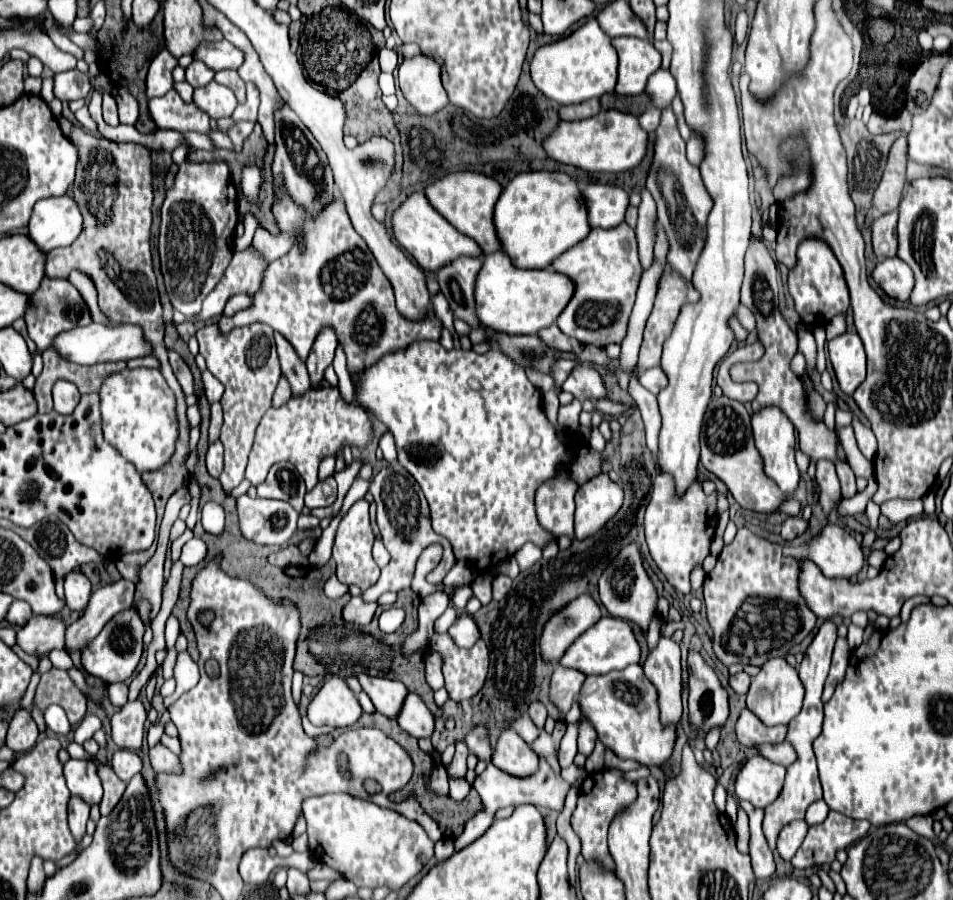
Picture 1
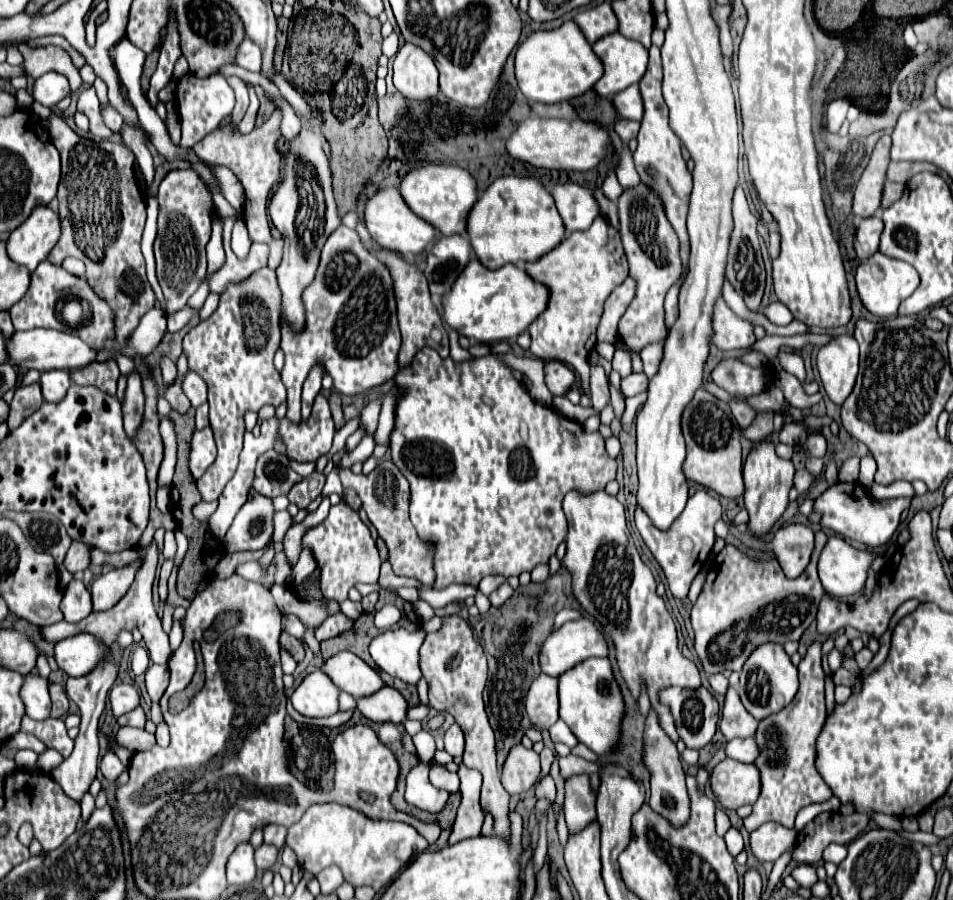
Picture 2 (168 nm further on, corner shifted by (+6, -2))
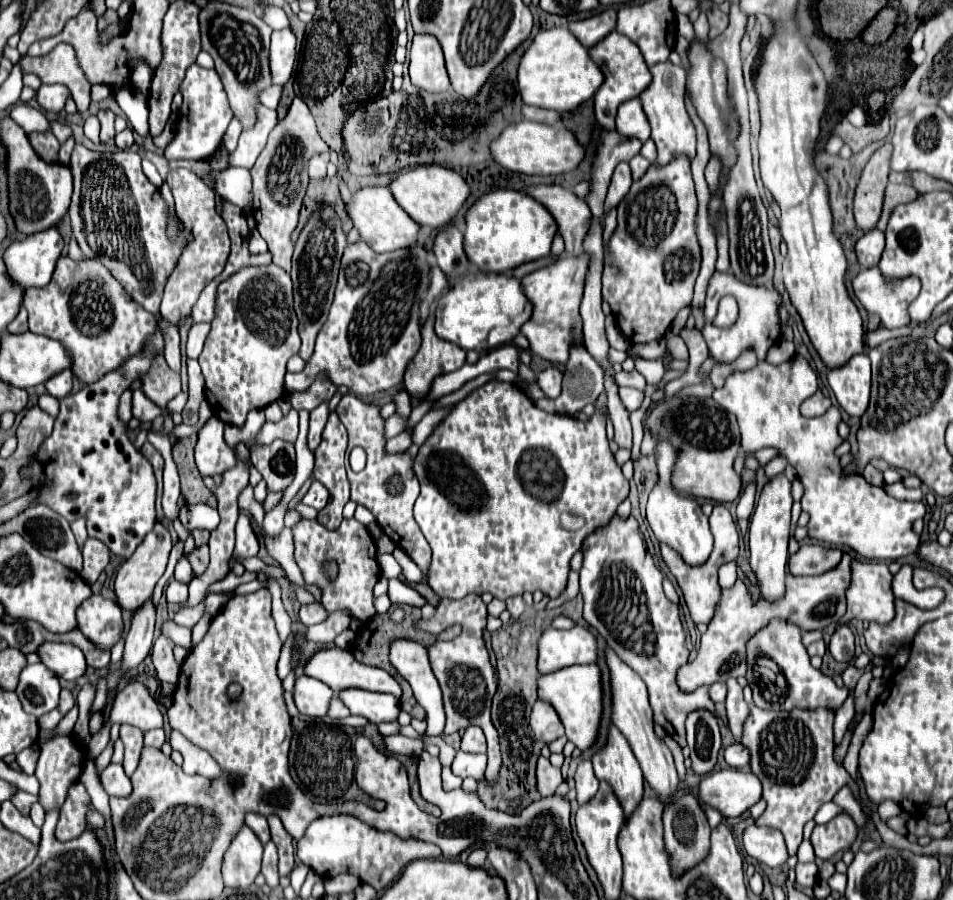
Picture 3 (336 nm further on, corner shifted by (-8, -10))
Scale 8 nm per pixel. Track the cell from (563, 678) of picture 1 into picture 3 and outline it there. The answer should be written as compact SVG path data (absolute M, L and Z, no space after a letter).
M538 700L532 708L530 728L534 730L534 736L546 744L564 736L564 726L558 712L554 710L552 704L542 702L542 700Z

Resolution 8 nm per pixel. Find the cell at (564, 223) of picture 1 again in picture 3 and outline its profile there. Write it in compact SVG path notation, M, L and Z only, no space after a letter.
M494 190L484 194L466 214L464 248L472 264L484 272L514 270L524 262L544 258L552 252L552 240L558 234L554 216L532 196L518 190Z

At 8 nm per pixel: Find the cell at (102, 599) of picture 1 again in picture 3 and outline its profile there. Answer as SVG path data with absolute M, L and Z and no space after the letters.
M156 524L154 530L144 538L144 542L136 548L136 552L118 568L118 574L116 574L116 582L114 582L114 592L116 592L116 602L122 610L130 610L134 612L138 606L142 606L142 602L146 602L158 580L162 578L164 570L166 570L166 564L168 564L168 556L170 556L170 550L172 550L172 538L170 538L170 532L166 526L162 524Z

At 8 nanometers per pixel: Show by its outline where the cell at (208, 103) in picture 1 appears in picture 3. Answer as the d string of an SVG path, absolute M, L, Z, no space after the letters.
M192 64L190 70L186 72L186 78L180 86L180 92L184 96L184 102L180 106L180 116L178 116L178 134L176 138L166 146L164 156L168 160L206 160L222 146L222 136L226 134L226 128L234 116L224 86L214 70L200 68L198 64Z

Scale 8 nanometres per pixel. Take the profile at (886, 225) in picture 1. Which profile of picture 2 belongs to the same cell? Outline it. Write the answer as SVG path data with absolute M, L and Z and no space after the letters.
M870 216L870 218L860 220L860 224L856 226L856 234L854 234L854 250L860 260L878 252L882 228L884 228L884 224L878 216Z

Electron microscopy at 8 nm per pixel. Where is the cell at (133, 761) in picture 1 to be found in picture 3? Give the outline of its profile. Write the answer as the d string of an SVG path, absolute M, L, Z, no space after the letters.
M110 764L102 772L102 786L108 796L130 796L132 782L124 772L122 764Z

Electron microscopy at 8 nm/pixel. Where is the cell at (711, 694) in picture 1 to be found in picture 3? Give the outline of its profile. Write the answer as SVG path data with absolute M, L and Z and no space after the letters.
M708 710L690 712L686 718L686 734L694 772L712 772L720 752L720 728L716 716Z

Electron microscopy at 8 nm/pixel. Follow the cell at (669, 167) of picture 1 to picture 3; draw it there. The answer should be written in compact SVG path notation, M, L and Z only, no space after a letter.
M662 62L650 68L652 72L652 84L642 92L640 100L644 106L644 112L648 116L648 122L652 126L652 140L656 142L658 156L652 162L654 166L666 166L678 156L686 156L688 160L694 160L696 156L696 130L694 124L686 112L684 106L684 84L686 84L686 72L682 66L674 66L672 62Z

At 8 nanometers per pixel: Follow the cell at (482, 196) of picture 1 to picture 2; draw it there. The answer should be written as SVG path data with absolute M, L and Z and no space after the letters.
M424 164L412 168L400 180L398 192L416 216L424 218L428 224L438 228L444 236L466 232L466 216L478 198L476 182L468 170L458 166L442 166L442 164Z

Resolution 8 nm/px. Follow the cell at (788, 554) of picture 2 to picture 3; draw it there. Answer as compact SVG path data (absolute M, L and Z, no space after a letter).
M802 544L796 554L790 556L790 572L794 576L816 576L834 568L842 556L842 550L836 546L818 548L814 544Z

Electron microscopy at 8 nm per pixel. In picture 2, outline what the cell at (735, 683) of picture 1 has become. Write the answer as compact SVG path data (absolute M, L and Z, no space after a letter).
M712 674L708 682L710 682L710 690L716 694L724 694L728 690L728 678L724 674Z

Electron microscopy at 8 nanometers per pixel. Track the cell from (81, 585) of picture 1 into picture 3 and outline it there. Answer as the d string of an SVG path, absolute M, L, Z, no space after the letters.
M92 594L88 600L84 600L76 610L76 618L82 634L98 648L112 648L124 632L120 606L114 600L102 598L100 594Z

